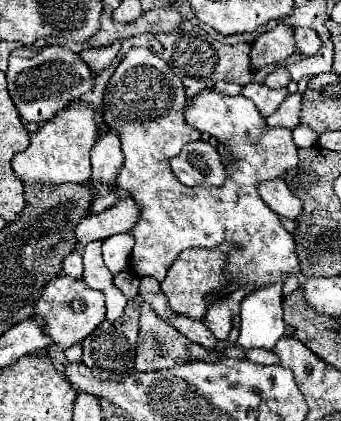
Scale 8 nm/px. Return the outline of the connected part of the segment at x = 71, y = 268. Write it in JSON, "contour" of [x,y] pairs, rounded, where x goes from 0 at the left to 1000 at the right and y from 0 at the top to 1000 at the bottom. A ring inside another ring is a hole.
{"contour":[[[214,596],[202,601],[202,610],[191,610],[185,620],[185,648],[220,658],[220,663],[238,663],[238,601],[232,596]]]}

